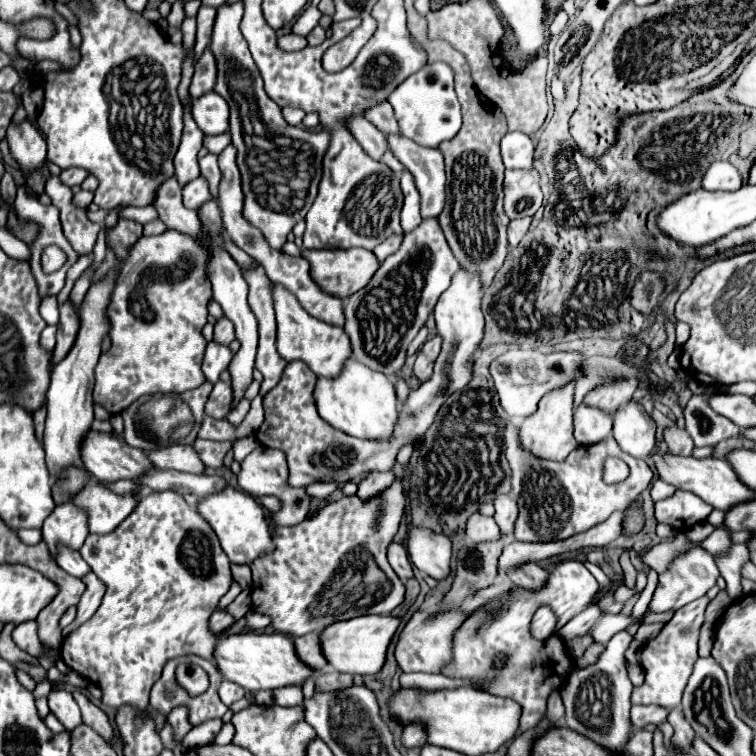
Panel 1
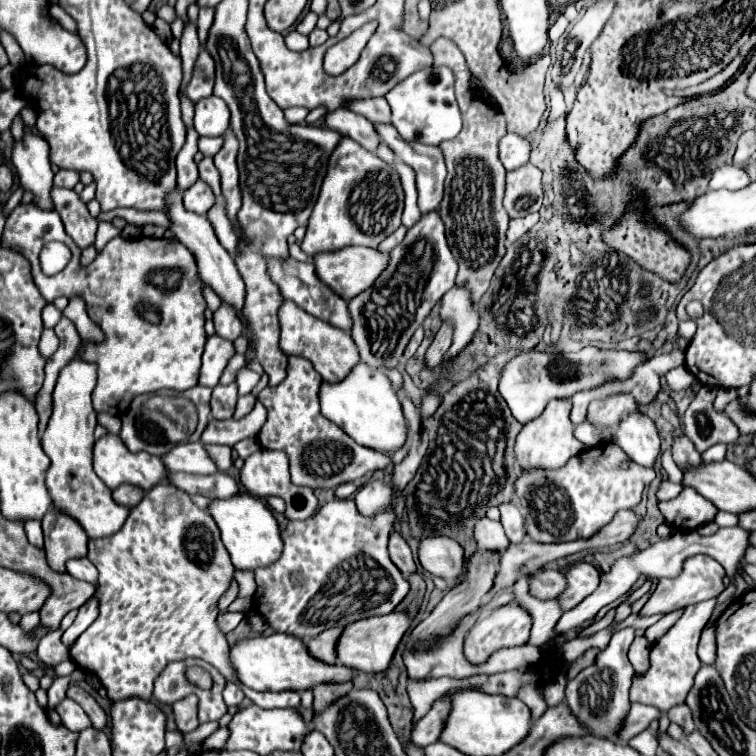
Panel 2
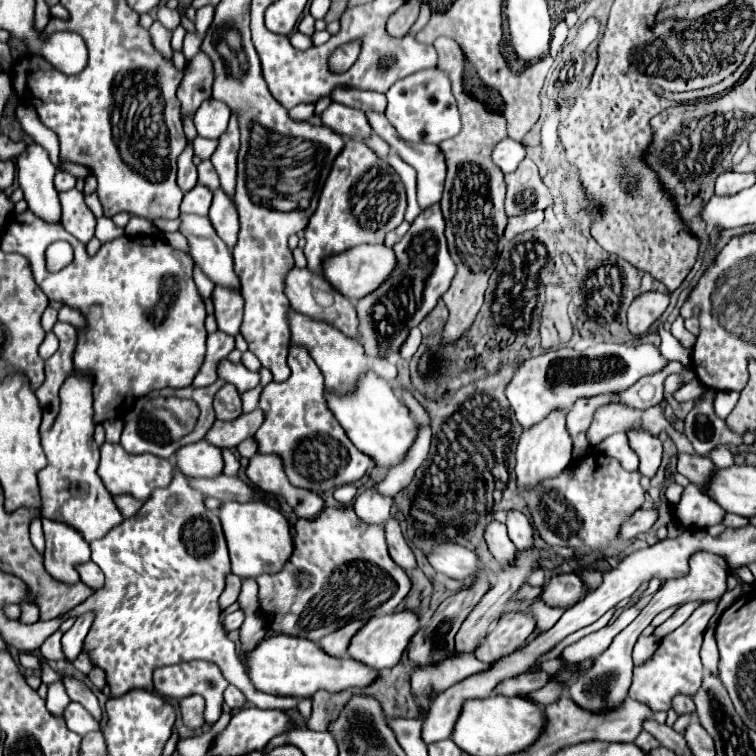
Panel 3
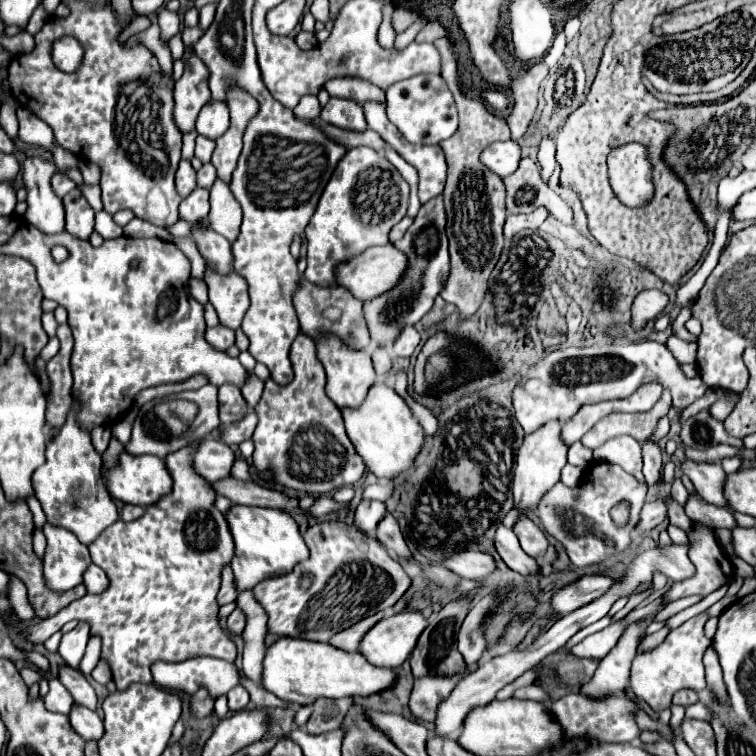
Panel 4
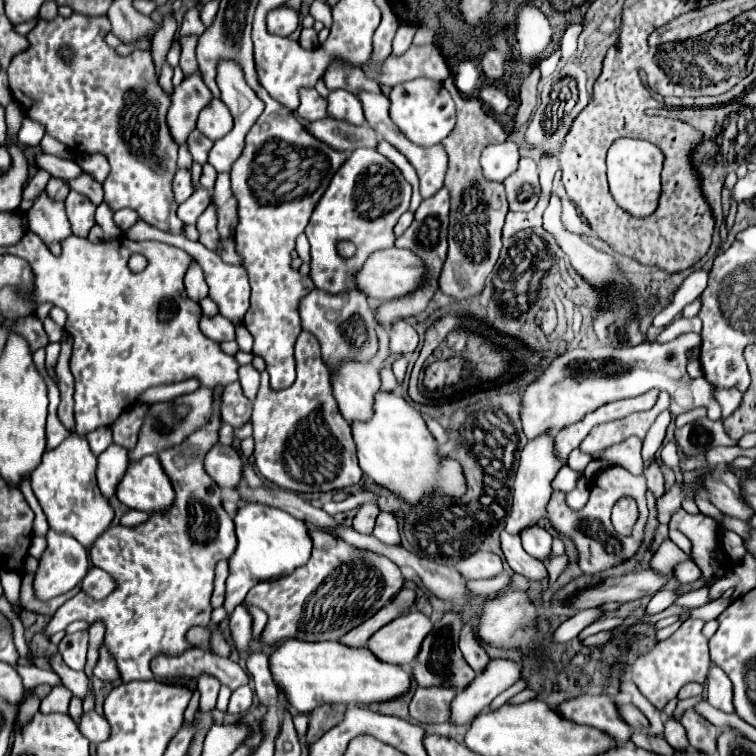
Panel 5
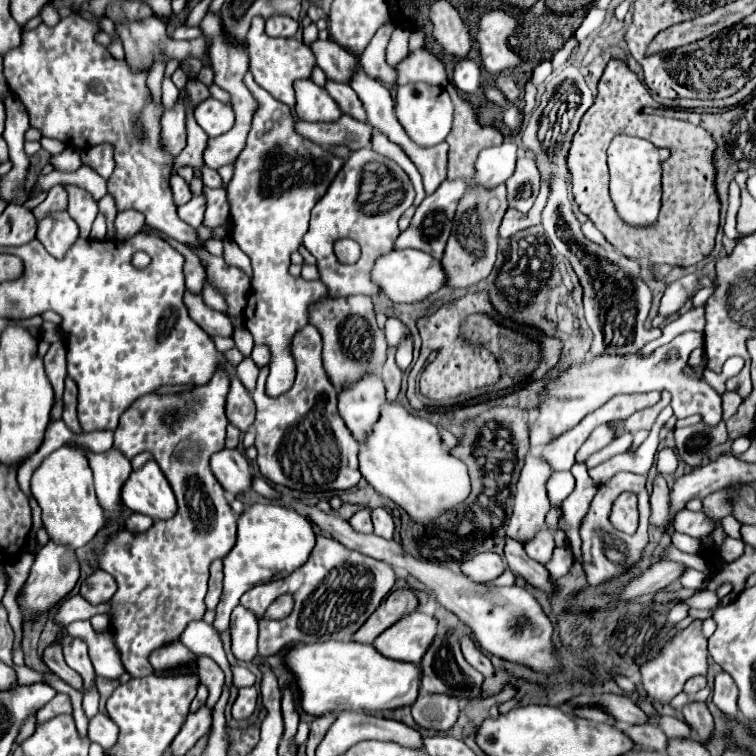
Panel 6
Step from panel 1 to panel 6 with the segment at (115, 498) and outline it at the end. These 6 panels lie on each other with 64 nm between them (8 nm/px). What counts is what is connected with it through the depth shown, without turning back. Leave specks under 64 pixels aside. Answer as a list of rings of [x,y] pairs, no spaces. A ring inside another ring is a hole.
[[[66,444],[42,460],[32,476],[32,494],[42,508],[42,522],[48,536],[60,540],[60,544],[72,544],[74,548],[86,546],[104,528],[106,514],[94,492],[86,452],[78,446]]]

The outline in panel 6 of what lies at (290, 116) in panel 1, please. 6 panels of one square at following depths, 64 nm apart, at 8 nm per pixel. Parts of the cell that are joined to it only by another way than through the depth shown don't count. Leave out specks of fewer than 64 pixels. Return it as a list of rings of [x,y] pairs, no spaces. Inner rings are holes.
[[[312,80],[296,82],[296,114],[306,122],[324,122],[336,120],[342,112],[336,108],[334,100],[330,100],[328,92],[316,86]]]

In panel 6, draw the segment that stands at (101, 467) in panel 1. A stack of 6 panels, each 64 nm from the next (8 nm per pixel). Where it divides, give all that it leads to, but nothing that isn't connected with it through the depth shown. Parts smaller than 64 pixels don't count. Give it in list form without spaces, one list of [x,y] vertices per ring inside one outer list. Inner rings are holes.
[[[148,460],[142,468],[132,470],[120,498],[132,512],[146,514],[152,520],[166,520],[176,514],[174,492],[156,460]]]

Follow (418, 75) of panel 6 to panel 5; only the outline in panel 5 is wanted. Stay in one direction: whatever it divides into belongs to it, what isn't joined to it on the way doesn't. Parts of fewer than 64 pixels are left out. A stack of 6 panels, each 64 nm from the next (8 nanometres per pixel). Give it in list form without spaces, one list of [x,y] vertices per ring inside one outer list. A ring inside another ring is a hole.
[[[434,44],[412,46],[402,56],[388,56],[380,66],[376,82],[392,88],[400,82],[408,82],[420,76],[440,82],[444,82],[448,76],[448,66]]]

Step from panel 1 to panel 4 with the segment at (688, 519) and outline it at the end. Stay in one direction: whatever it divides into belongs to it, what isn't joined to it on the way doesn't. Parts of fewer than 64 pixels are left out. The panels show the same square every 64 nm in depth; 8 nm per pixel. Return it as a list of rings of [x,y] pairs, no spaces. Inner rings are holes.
[[[688,492],[688,502],[684,506],[684,512],[690,520],[704,524],[708,528],[728,528],[728,530],[732,530],[736,526],[734,516],[728,508],[708,504],[706,500],[702,500],[702,496],[698,492]]]

